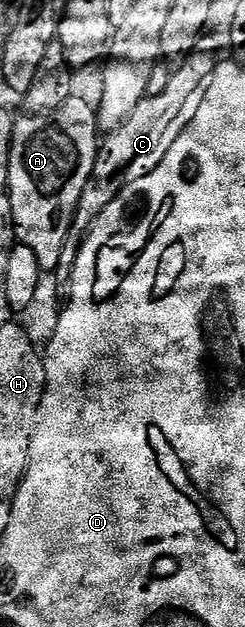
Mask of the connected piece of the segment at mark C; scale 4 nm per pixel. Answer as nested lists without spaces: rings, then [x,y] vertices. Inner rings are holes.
[[[199,49],[193,55],[187,55],[181,60],[178,72],[173,72],[168,81],[168,89],[160,93],[160,97],[145,98],[128,117],[128,121],[114,131],[110,139],[98,148],[98,160],[94,166],[94,176],[88,185],[84,185],[84,193],[80,197],[80,205],[74,214],[74,226],[70,228],[68,237],[64,241],[64,253],[60,253],[60,265],[56,272],[56,278],[62,285],[69,284],[70,274],[76,265],[78,250],[90,233],[91,227],[112,205],[112,201],[121,196],[124,189],[131,187],[140,177],[148,177],[164,161],[168,149],[172,149],[176,137],[188,129],[192,117],[196,117],[196,109],[200,109],[202,95],[206,92],[206,86],[214,75],[216,59],[213,59],[205,49]]]

